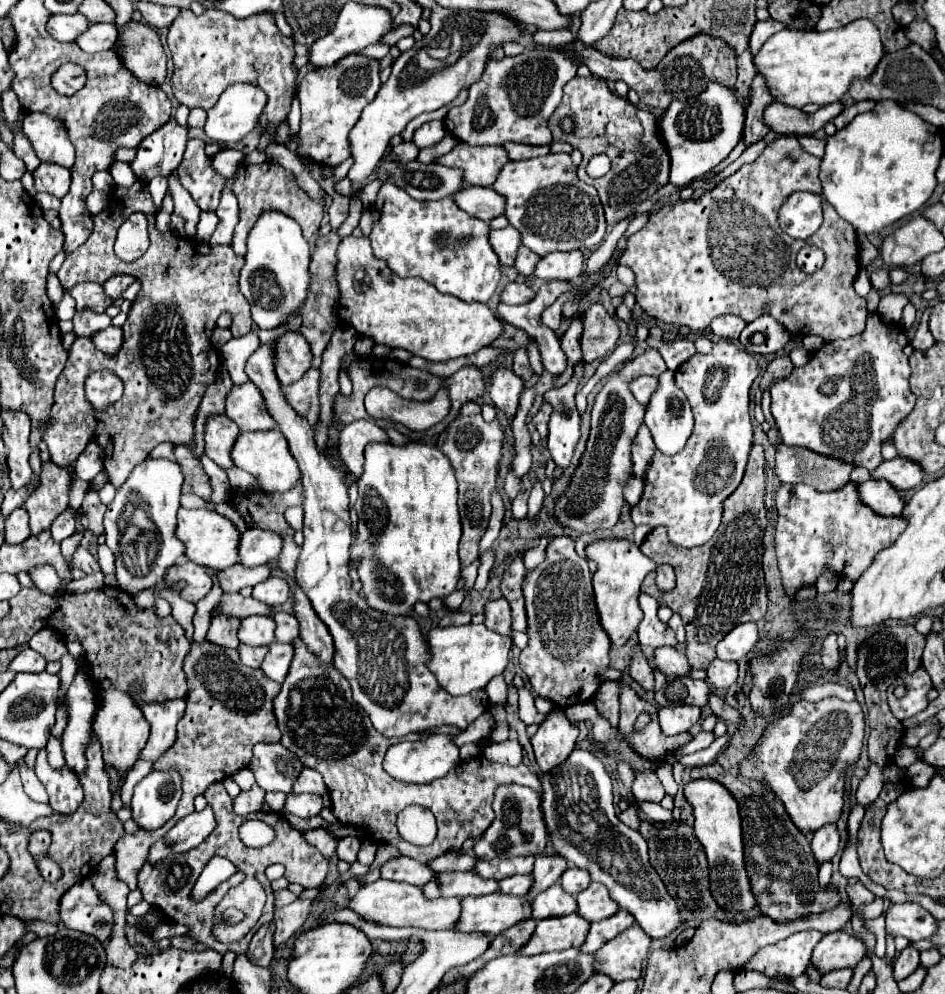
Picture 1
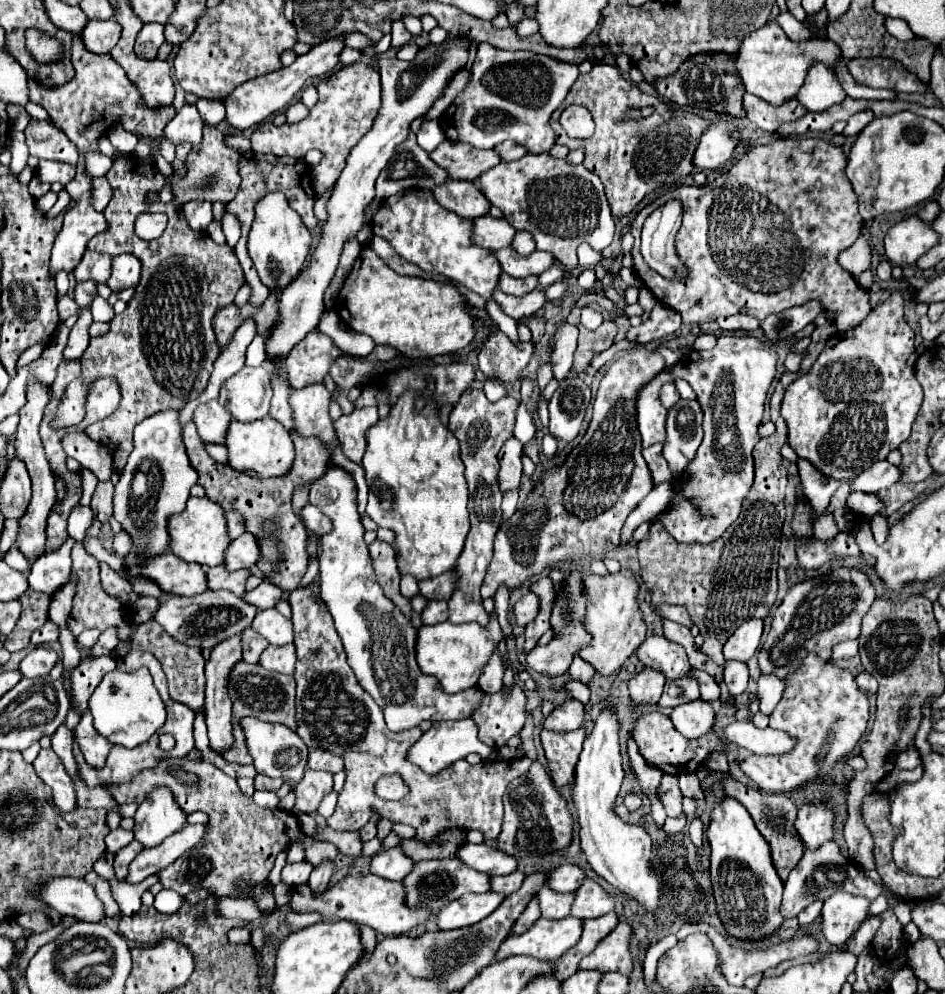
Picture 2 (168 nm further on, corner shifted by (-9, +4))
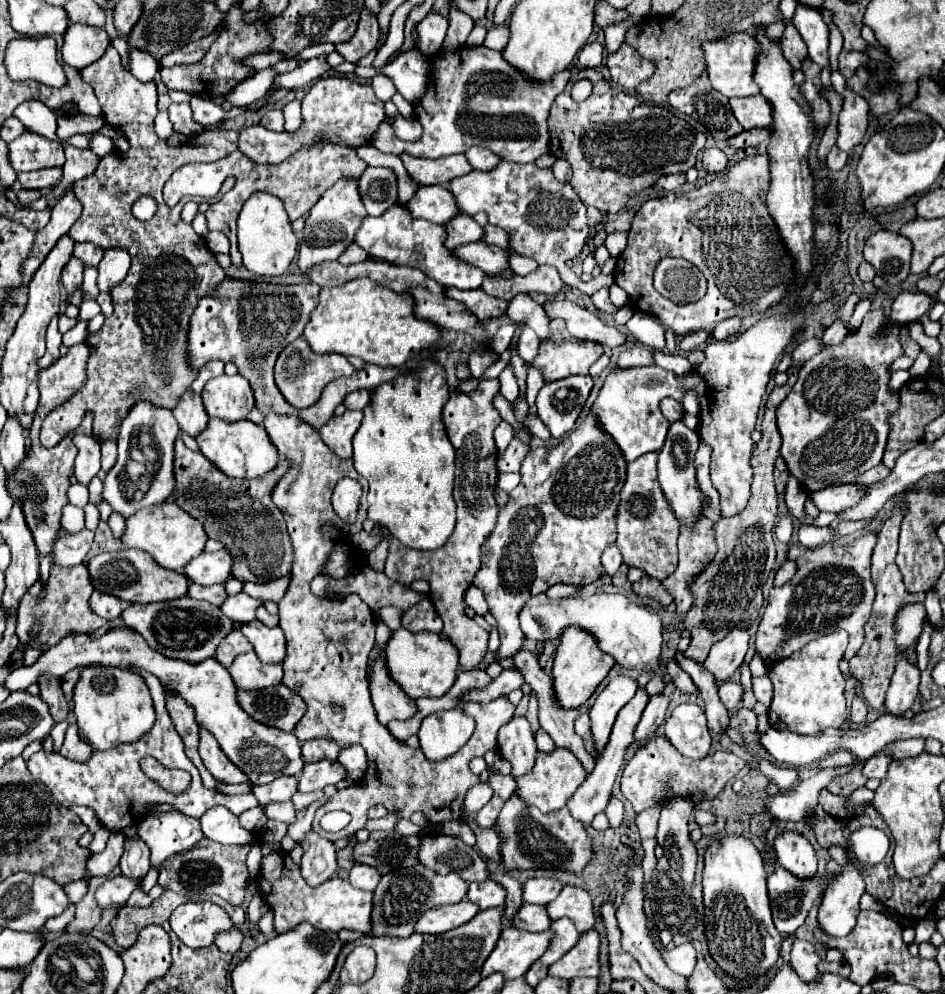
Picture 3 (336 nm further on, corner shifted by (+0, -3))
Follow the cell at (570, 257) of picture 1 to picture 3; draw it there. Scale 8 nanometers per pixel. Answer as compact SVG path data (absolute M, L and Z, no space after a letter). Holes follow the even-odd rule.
M474 242L474 244L466 244L458 250L452 250L458 258L462 258L464 262L478 266L480 270L484 270L486 274L504 274L506 270L510 270L510 254L498 246L490 246L486 242Z

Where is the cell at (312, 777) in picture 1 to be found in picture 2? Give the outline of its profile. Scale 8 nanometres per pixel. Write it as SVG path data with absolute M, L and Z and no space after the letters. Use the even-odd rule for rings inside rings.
M311 749L311 753L309 753L309 769L337 773L337 771L343 769L343 759L339 759L339 755L331 755L331 751Z

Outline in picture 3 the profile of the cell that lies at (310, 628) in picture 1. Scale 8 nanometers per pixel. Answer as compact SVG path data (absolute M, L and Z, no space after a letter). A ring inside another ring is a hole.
M176 438L176 456L174 456L174 476L176 476L176 490L174 490L174 498L176 504L182 506L188 514L192 514L194 518L198 518L208 534L208 538L220 540L224 544L224 548L228 548L234 554L234 570L232 576L242 580L242 582L266 582L266 580L274 580L274 578L282 578L284 574L290 574L290 566L294 560L294 548L286 530L286 522L282 512L278 510L278 506L272 502L272 490L276 488L278 480L282 478L282 474L286 474L292 468L292 462L282 458L278 462L278 466L274 470L270 470L270 474L266 474L266 478L256 478L254 482L250 480L242 480L238 482L236 478L226 478L226 474L222 474L208 458L204 458L200 452L192 452L184 446L184 442L180 438Z

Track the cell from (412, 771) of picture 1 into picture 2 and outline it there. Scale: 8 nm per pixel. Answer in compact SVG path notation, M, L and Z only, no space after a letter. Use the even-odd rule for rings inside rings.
M459 719L459 721L439 721L433 723L431 729L427 733L423 733L423 737L411 747L409 751L409 761L423 767L423 771L427 771L429 775L435 775L439 771L443 771L445 767L449 767L451 763L455 763L457 759L467 757L469 753L479 753L483 761L495 761L497 753L495 749L483 745L477 739L477 725L473 719Z

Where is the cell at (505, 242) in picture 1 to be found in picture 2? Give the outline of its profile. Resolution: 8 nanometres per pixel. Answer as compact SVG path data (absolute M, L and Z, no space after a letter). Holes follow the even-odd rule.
M481 215L479 219L473 219L473 223L475 223L475 231L471 235L471 241L477 247L495 251L511 245L515 229L507 223L507 219L493 219L489 215Z

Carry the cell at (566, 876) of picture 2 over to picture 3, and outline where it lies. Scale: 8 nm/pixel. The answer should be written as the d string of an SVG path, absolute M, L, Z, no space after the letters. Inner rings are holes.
M530 878L524 884L524 902L528 904L550 904L562 892L564 882L554 878Z

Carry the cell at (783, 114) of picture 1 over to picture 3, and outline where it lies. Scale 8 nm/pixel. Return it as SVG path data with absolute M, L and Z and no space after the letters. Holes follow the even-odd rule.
M730 98L730 108L744 130L768 128L772 124L772 106L766 98Z

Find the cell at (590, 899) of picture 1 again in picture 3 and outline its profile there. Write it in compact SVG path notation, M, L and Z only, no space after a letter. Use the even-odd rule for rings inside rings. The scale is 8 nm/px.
M566 886L562 890L562 894L546 906L546 910L548 910L552 920L564 918L564 916L572 918L572 922L578 926L580 932L592 930L594 922L596 922L594 908L592 908L592 898L580 886Z

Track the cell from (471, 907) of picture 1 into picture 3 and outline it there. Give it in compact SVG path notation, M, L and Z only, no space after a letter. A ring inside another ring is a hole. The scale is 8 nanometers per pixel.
M464 898L462 902L452 904L452 906L430 908L416 922L416 932L418 934L444 934L452 928L458 928L458 926L470 922L478 912L480 912L478 904L468 902L468 898Z

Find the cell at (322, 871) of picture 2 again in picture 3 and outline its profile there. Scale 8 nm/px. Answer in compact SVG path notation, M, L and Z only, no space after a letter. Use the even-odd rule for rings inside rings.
M310 832L302 842L302 878L308 886L320 886L336 874L336 850L326 838Z

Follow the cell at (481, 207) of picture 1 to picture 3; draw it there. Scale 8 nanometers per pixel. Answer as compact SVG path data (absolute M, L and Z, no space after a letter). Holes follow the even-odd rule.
M420 186L406 208L414 218L422 218L434 224L446 224L460 214L454 194L442 186Z

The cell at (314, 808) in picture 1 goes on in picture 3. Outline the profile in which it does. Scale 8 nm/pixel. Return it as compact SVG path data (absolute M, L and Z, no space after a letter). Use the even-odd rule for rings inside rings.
M322 760L316 764L306 764L298 776L298 792L316 792L324 790L328 784L338 784L344 778L344 770L338 762ZM338 768L338 770L336 770Z

